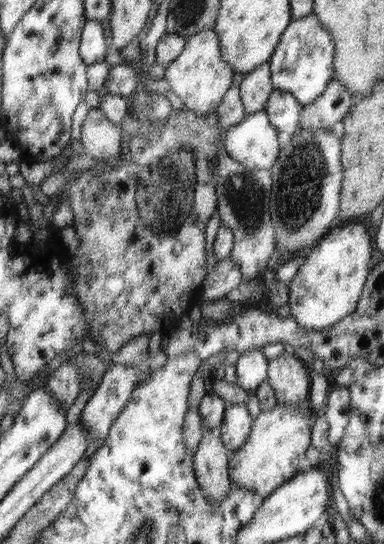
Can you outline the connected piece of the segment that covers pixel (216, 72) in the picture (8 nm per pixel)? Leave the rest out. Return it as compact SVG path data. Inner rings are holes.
M207 29L189 37L181 56L165 68L164 78L170 90L181 99L184 108L191 109L198 115L215 112L235 80L235 67L223 59L222 42L215 29Z

